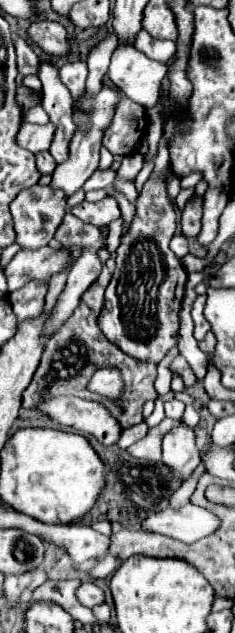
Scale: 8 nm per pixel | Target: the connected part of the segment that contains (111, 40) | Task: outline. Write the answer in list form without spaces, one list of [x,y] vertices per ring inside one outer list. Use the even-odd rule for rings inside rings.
[[[116,33],[106,35],[98,45],[94,45],[88,53],[88,81],[86,81],[86,91],[90,95],[94,95],[96,91],[100,91],[102,85],[102,77],[108,73],[108,65],[110,65],[110,55],[114,53],[114,49],[120,45],[120,39]]]

